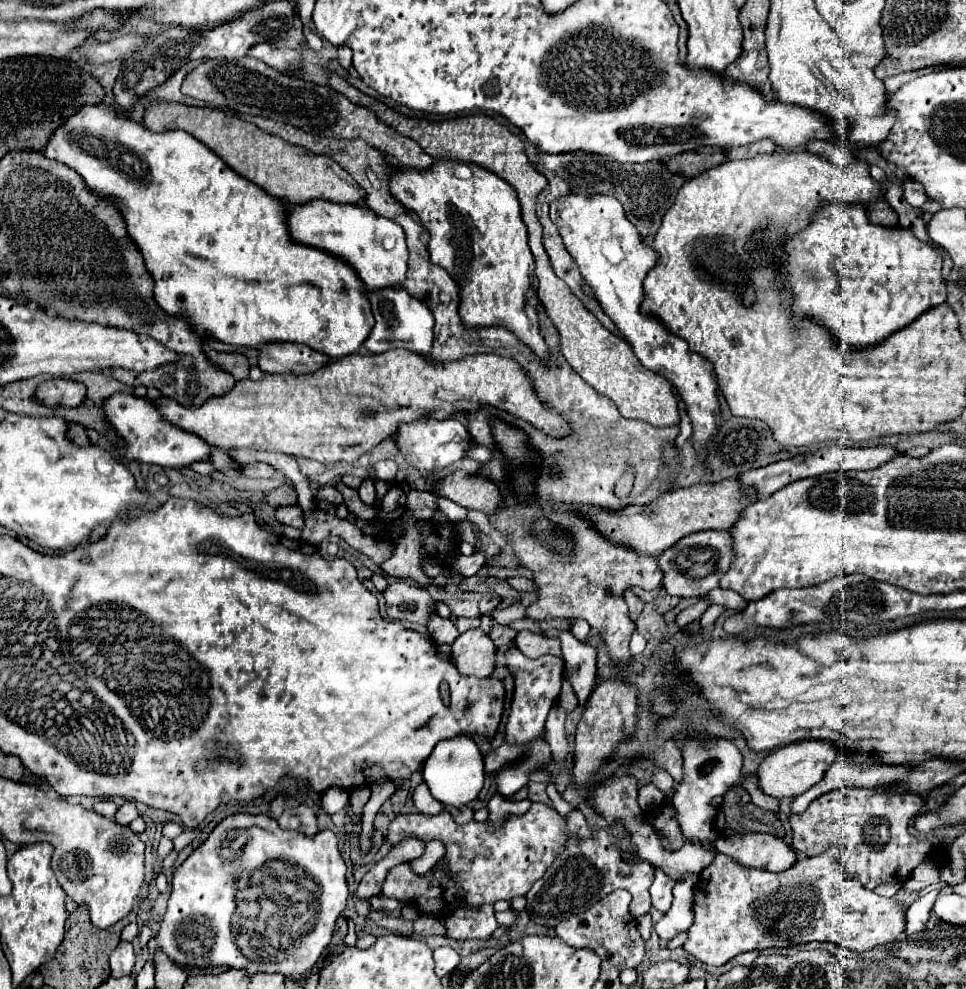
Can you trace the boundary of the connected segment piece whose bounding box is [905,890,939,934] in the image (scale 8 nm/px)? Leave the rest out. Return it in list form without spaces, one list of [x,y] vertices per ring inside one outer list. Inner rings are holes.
[[[931,890],[931,892],[913,900],[913,904],[907,908],[907,930],[905,930],[907,934],[917,934],[925,928],[937,894],[939,894],[937,890]]]

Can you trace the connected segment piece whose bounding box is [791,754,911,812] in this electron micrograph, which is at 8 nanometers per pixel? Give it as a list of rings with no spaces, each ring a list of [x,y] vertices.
[[[841,754],[839,760],[825,772],[823,780],[811,786],[801,796],[793,798],[793,812],[805,812],[807,806],[819,798],[825,792],[837,790],[837,788],[873,788],[881,790],[887,788],[893,780],[901,776],[909,776],[909,766],[887,766],[887,764],[849,764],[849,754]]]

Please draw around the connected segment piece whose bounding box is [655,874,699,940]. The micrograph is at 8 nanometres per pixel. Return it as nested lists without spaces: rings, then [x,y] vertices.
[[[689,874],[683,880],[675,882],[673,888],[673,904],[663,914],[663,918],[655,924],[655,930],[661,940],[671,940],[681,932],[687,932],[691,928],[691,922],[695,920],[693,912],[693,894],[695,894],[695,882],[699,880],[699,874]]]

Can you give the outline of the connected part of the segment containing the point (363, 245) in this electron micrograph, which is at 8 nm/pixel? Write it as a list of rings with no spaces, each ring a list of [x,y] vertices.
[[[317,198],[317,200],[309,200],[307,204],[285,202],[285,206],[287,206],[287,230],[289,230],[291,240],[297,244],[303,244],[303,246],[321,248],[323,252],[341,258],[345,264],[351,264],[357,278],[361,278],[365,290],[379,290],[379,288],[387,288],[387,286],[397,288],[405,280],[409,252],[405,246],[405,234],[397,222],[377,216],[363,204],[337,204],[337,202]]]

